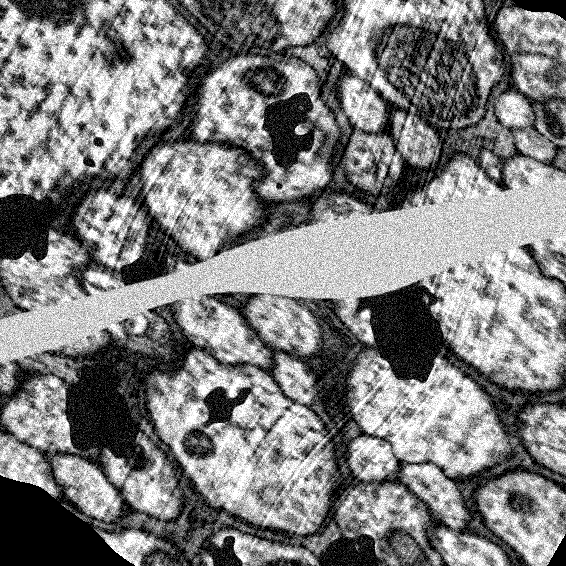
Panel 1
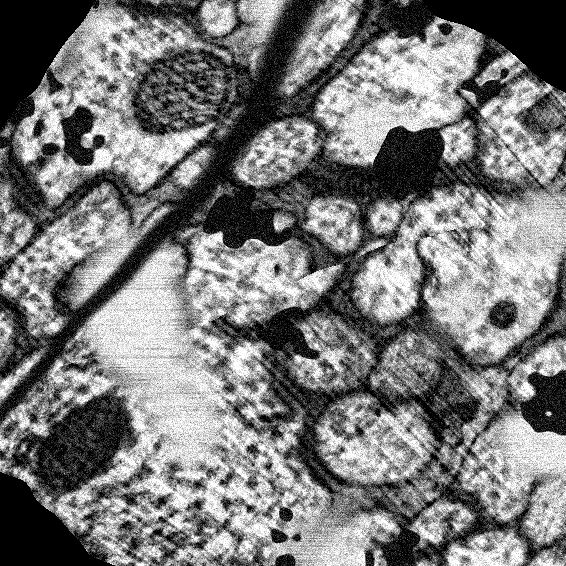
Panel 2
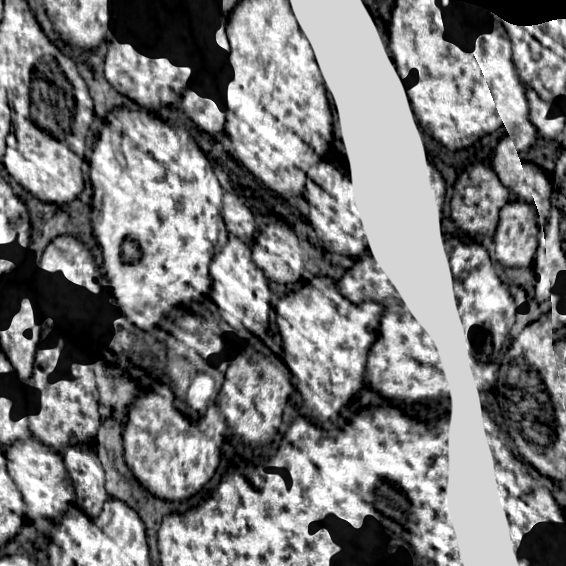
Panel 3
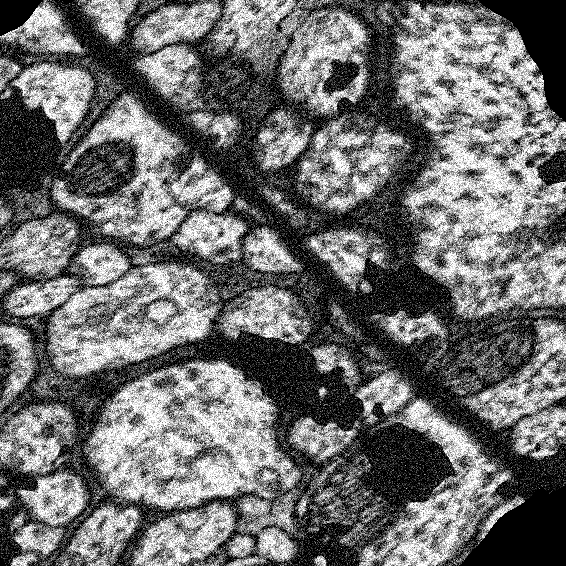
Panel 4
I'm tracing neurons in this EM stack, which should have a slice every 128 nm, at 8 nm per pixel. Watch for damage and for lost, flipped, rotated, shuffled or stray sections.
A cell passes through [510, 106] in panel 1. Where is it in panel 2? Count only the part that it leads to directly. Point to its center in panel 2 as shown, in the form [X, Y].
[215, 19]

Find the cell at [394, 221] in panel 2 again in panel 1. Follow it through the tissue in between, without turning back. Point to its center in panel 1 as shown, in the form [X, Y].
[293, 377]

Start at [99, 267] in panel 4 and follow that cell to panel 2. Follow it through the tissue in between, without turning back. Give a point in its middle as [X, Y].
[455, 145]

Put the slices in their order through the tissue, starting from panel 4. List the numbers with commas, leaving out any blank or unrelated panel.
4, 1, 3, 2

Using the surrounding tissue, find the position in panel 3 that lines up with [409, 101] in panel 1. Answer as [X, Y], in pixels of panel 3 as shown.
[553, 231]

